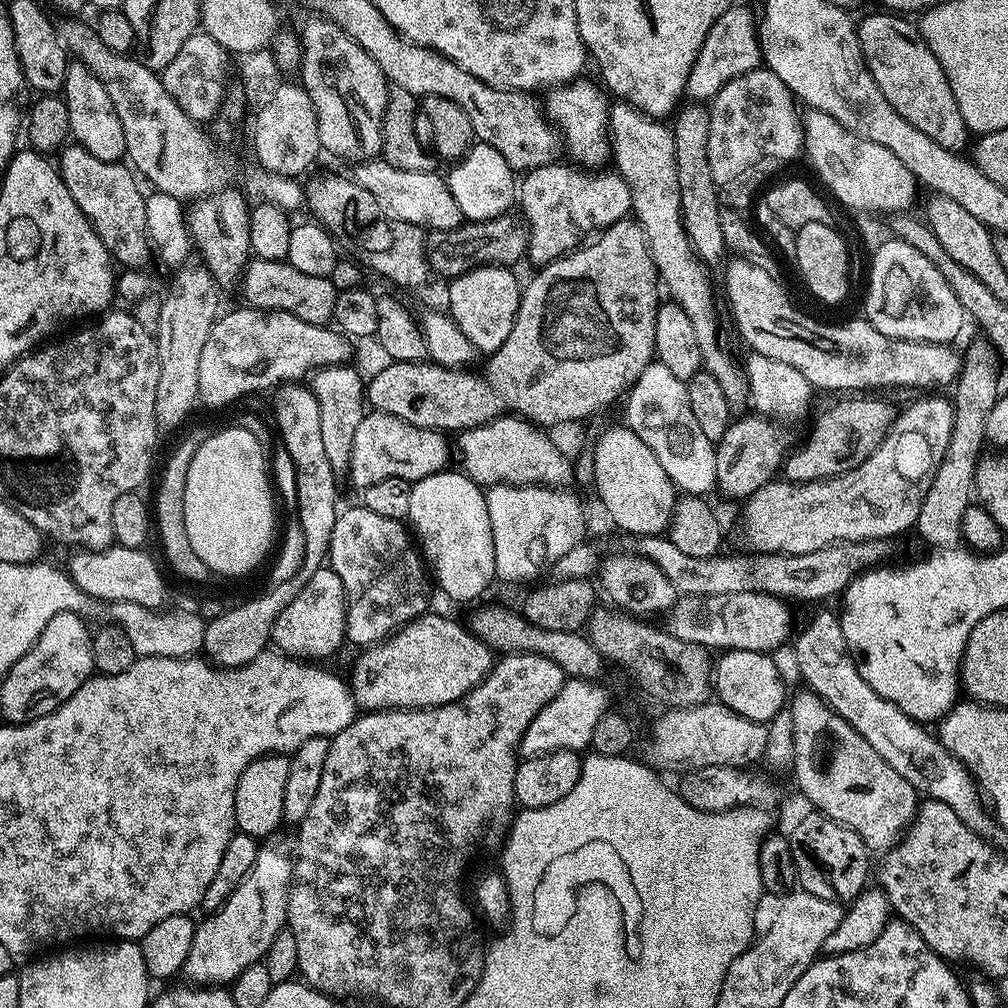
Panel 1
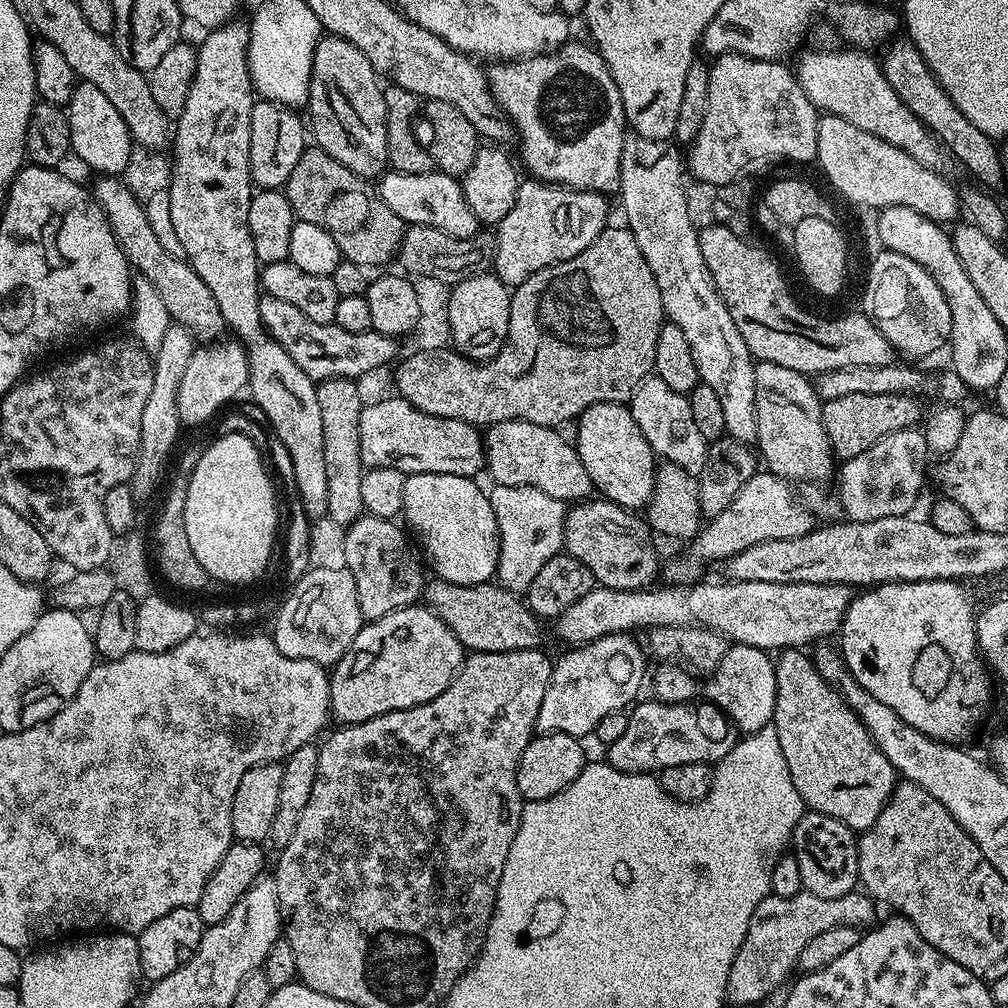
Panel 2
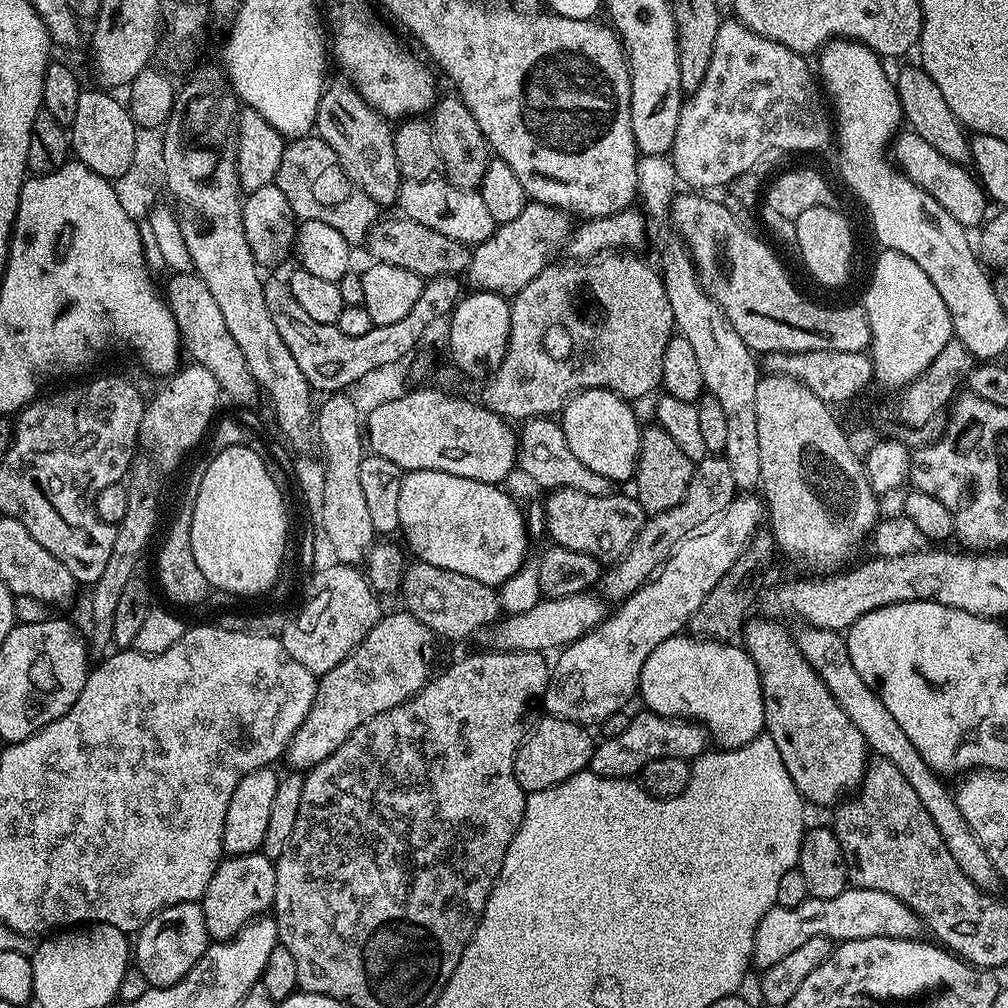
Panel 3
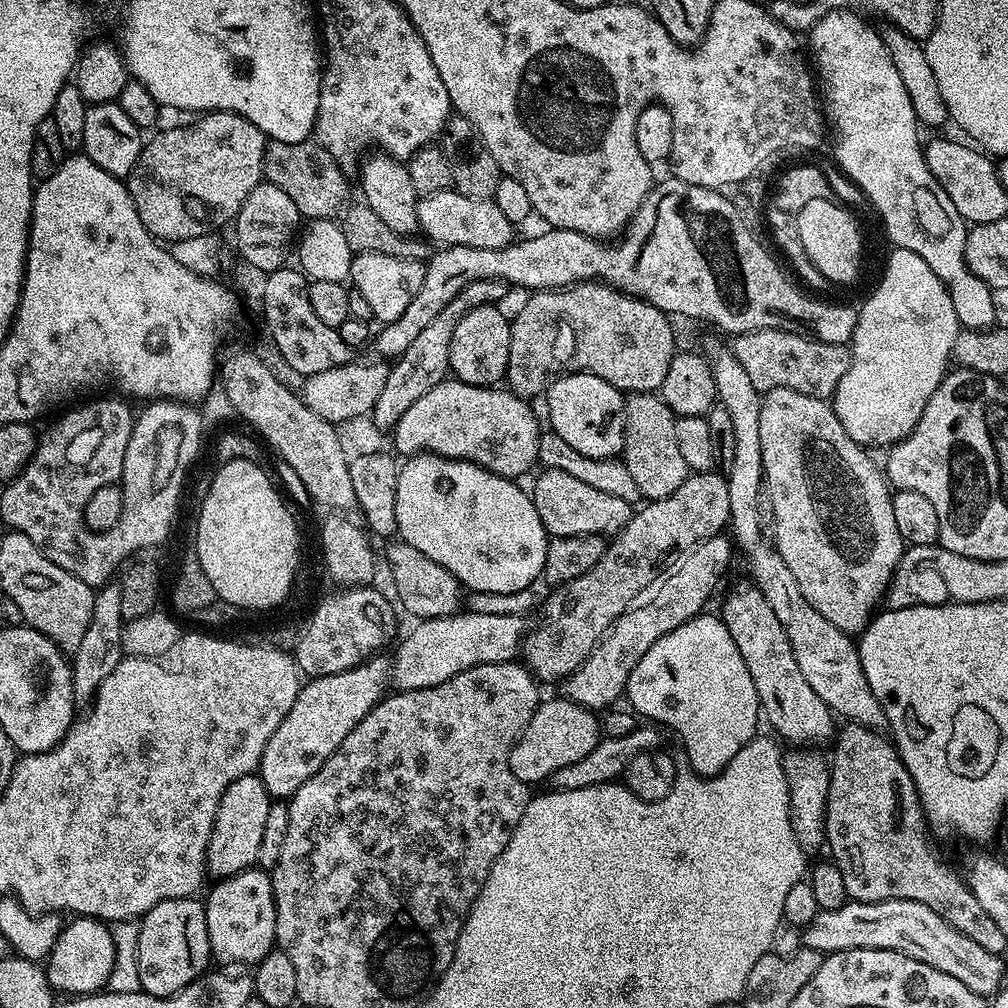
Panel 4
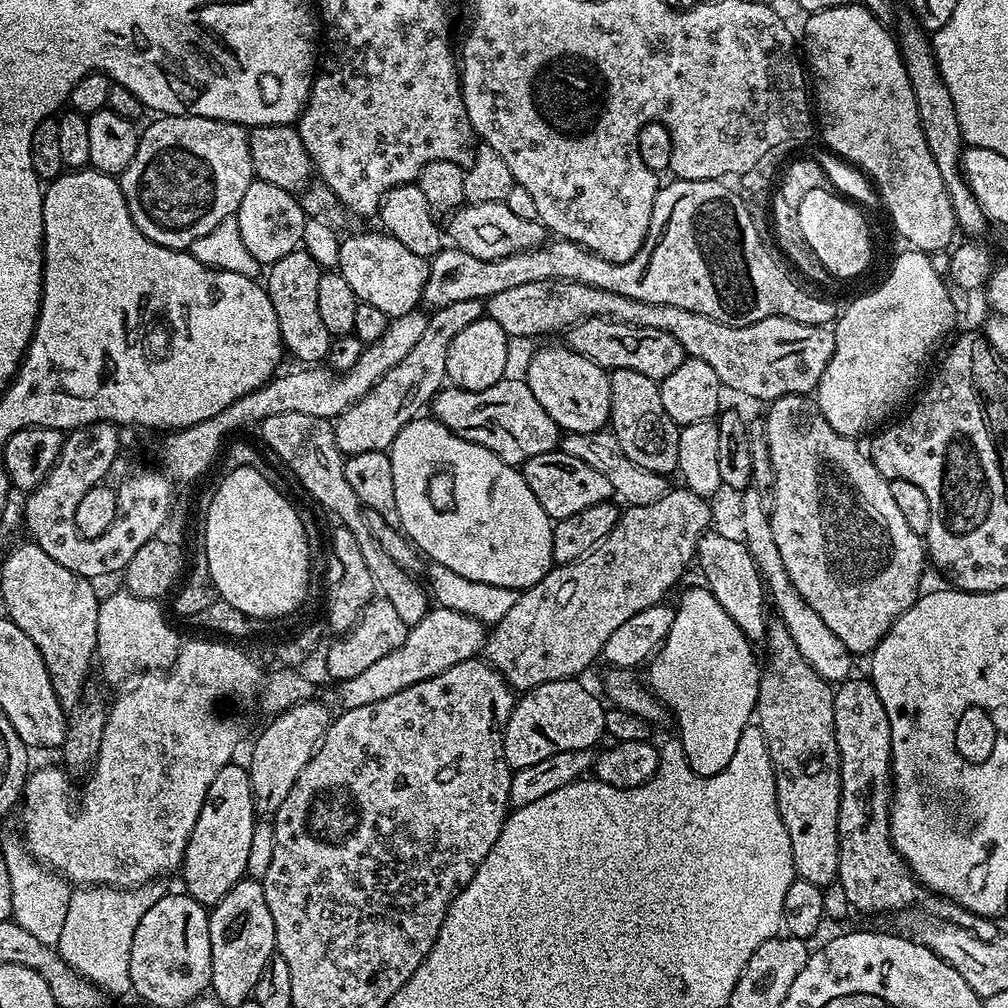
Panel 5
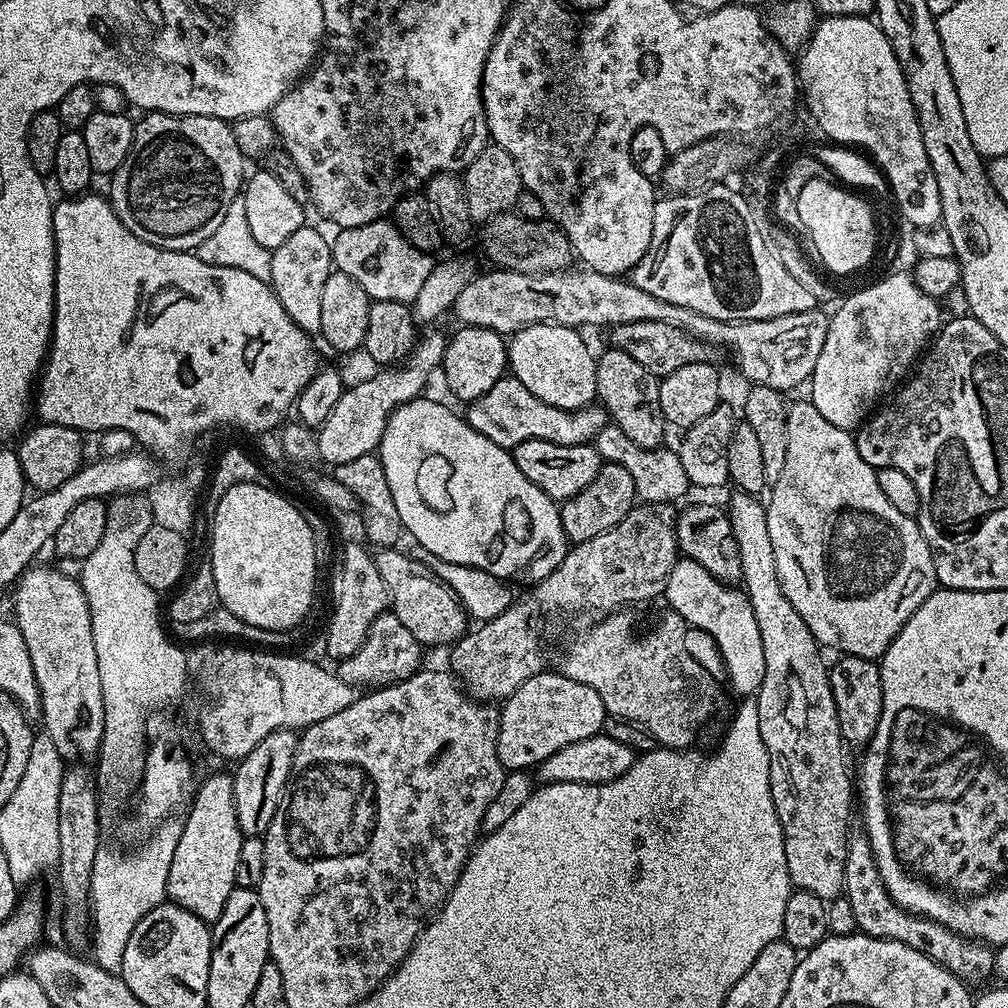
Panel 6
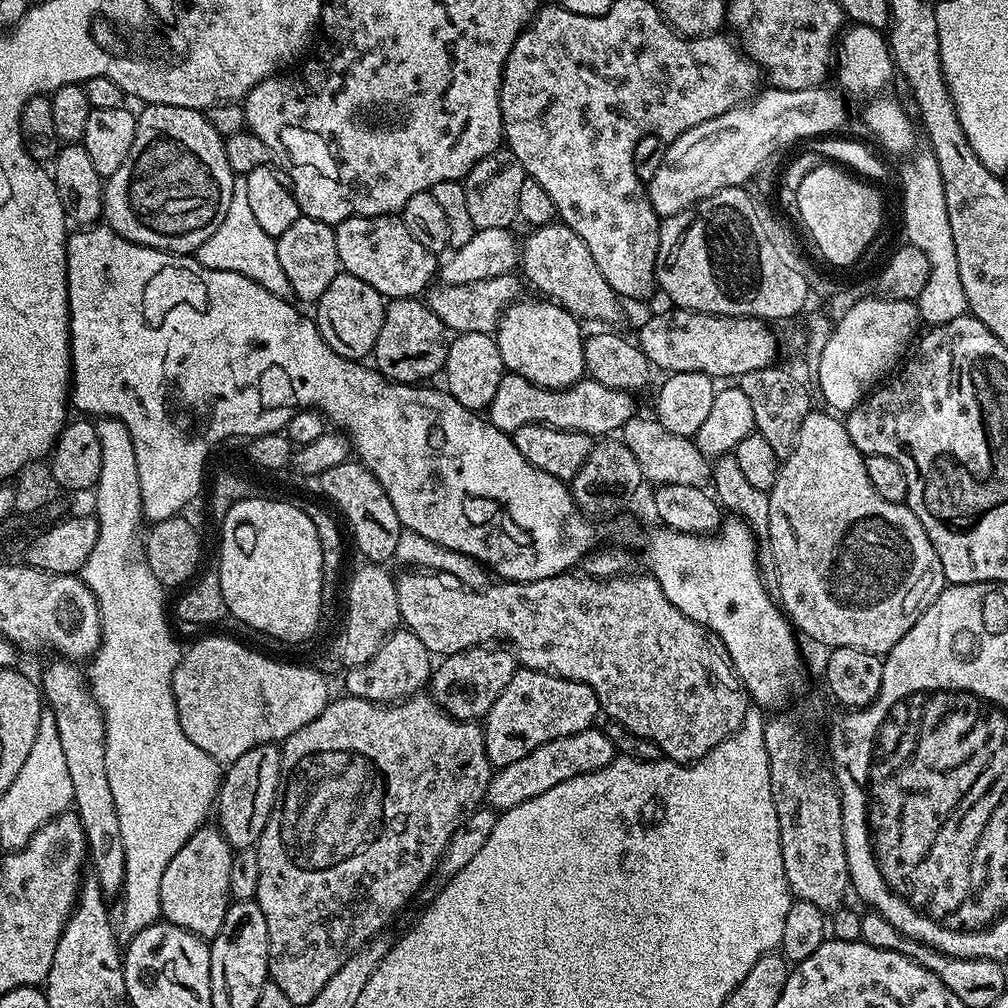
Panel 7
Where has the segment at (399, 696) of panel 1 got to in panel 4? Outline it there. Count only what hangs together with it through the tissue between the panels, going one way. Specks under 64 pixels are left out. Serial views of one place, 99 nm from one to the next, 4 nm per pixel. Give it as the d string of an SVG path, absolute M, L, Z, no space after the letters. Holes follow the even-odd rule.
M376 654L367 662L345 672L311 677L301 687L298 698L294 698L294 706L290 706L290 710L286 714L286 718L282 718L278 730L274 730L274 734L270 734L270 742L266 742L266 750L262 750L258 775L266 786L269 797L291 798L300 789L302 782L306 782L314 774L318 774L320 767L335 754L338 746L342 746L346 734L350 734L350 730L354 730L354 726L366 716L368 711L380 703L386 692L384 684L386 688L386 677L390 672L389 661L385 657L383 660L382 657L383 655Z

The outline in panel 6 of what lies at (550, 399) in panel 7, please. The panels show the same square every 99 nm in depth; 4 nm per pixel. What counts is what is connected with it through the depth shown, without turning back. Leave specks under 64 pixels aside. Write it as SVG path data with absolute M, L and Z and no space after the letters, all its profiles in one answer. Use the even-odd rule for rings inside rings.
M506 374L498 382L494 382L494 386L490 386L490 390L486 390L486 394L482 394L482 398L471 401L467 408L468 425L474 430L478 430L478 434L486 434L486 438L490 438L490 442L509 450L516 448L518 442L530 442L531 440L558 442L558 446L591 444L595 441L597 434L610 422L608 413L599 403L593 402L587 408L575 408L572 412L562 410L558 406L550 406L550 402L542 402L542 398L534 398L534 394L530 394L530 390L526 390L526 386L522 386L522 382L518 382L516 377L511 374Z

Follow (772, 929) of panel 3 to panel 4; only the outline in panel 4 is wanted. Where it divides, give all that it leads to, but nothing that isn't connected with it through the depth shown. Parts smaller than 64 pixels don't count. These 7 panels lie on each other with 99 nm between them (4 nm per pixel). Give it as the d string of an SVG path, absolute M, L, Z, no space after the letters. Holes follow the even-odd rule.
M848 900L837 908L817 912L803 925L802 932L803 947L812 948L821 954L841 952L847 948L886 948L904 952L958 978L963 984L970 986L970 990L985 998L998 992L1005 983L1005 957L1001 953L980 946L974 938L942 918L942 914L930 910L930 906L917 900Z

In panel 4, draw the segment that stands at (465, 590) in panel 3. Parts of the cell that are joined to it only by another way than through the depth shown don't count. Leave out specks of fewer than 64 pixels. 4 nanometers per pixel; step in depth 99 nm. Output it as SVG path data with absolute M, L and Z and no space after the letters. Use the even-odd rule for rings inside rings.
M399 538L393 539L388 548L388 572L392 575L392 584L396 587L395 599L400 599L399 607L416 616L417 621L438 618L439 616L452 616L461 611L460 592L462 585L460 581L446 570L446 566L438 566L434 558L426 558L422 550L414 550L406 541Z

